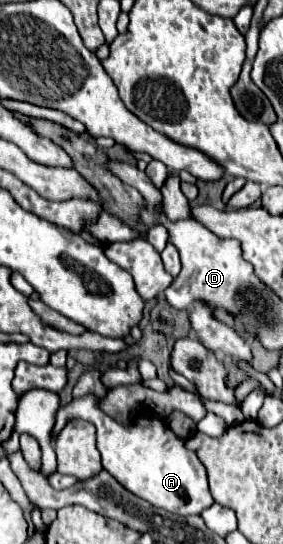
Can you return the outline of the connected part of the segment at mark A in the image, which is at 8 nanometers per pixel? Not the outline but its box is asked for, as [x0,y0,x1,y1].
[52,393,215,515]

